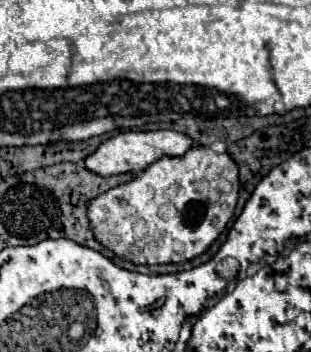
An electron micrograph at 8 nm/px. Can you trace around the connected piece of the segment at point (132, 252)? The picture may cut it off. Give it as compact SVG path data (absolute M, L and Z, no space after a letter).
M194 147L182 157L162 157L130 183L90 201L88 217L96 239L138 265L184 263L202 255L226 229L238 201L238 167L228 153Z

